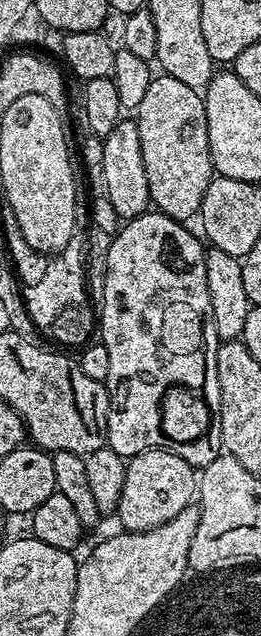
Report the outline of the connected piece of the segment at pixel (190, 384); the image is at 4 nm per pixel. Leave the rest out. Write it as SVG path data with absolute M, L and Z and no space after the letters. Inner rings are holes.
M145 212L136 218L127 219L120 231L112 234L112 243L104 257L104 303L98 306L98 338L106 352L110 352L110 376L108 388L108 440L107 449L125 460L141 454L143 450L168 450L182 456L186 464L203 468L222 453L222 412L220 411L220 385L216 347L218 339L214 328L214 312L210 308L210 288L206 288L206 246L199 237L195 238L183 222L175 222L170 216L159 212Z

